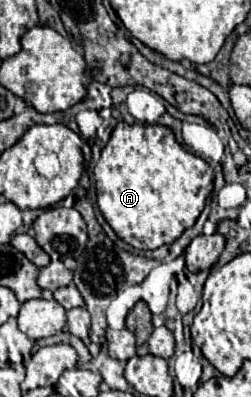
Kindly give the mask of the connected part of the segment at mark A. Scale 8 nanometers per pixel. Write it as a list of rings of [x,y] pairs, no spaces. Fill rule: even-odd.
[[[119,123],[109,143],[101,151],[101,159],[95,165],[95,187],[97,205],[111,229],[135,249],[157,249],[165,243],[173,243],[181,233],[197,221],[205,207],[205,199],[213,191],[213,169],[191,151],[183,149],[173,133],[161,125],[139,125],[139,123]]]

